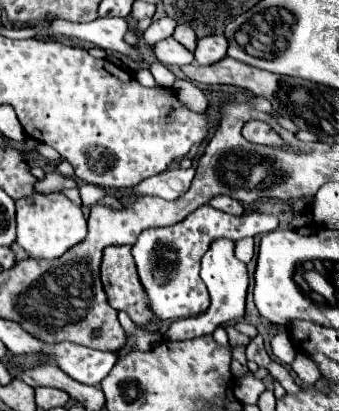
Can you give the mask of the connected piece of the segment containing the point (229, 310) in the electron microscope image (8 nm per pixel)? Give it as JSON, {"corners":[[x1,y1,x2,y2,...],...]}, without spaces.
{"corners":[[215,239,209,247,209,251,201,259,201,279,209,289,211,295,211,305,209,309,197,317,197,319,177,319,169,325,165,339,169,341,185,341,185,339,195,339,201,335,211,335,217,325,223,325,227,321,239,319,245,313,245,295,247,295,247,267,235,257,235,243,231,239]]}

